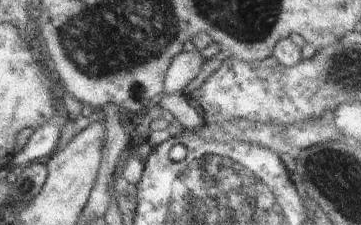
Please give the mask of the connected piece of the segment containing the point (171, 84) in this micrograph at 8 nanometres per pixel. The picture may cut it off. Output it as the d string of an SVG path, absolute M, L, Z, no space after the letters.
M200 50L180 52L170 62L164 79L164 93L173 94L193 81L202 69L207 59L201 55Z

